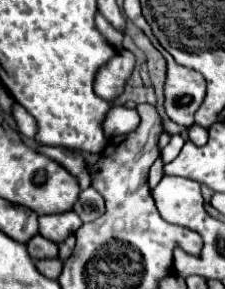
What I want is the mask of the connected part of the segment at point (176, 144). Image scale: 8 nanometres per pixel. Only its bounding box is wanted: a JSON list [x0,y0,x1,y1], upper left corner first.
[161,134,185,164]

